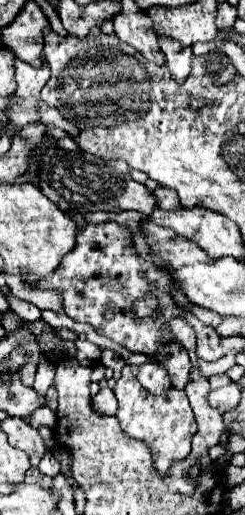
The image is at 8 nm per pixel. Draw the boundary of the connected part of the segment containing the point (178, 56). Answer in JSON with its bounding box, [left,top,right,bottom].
[159,37,193,83]

